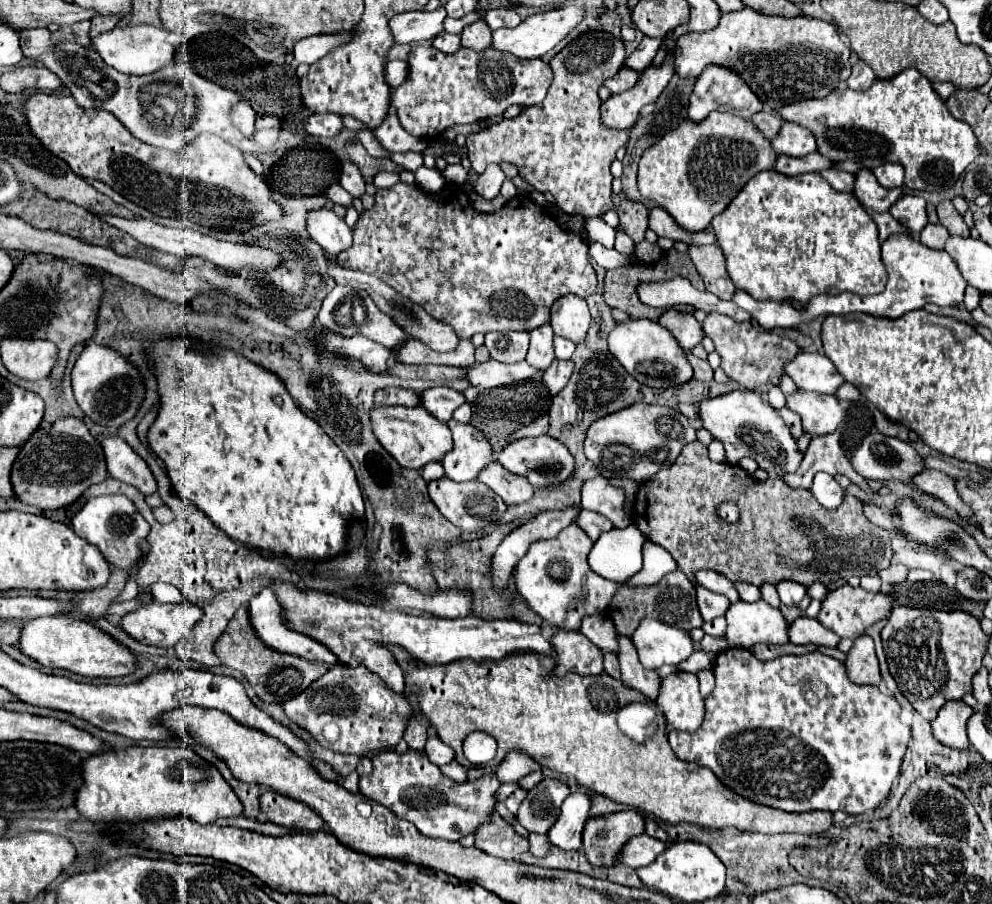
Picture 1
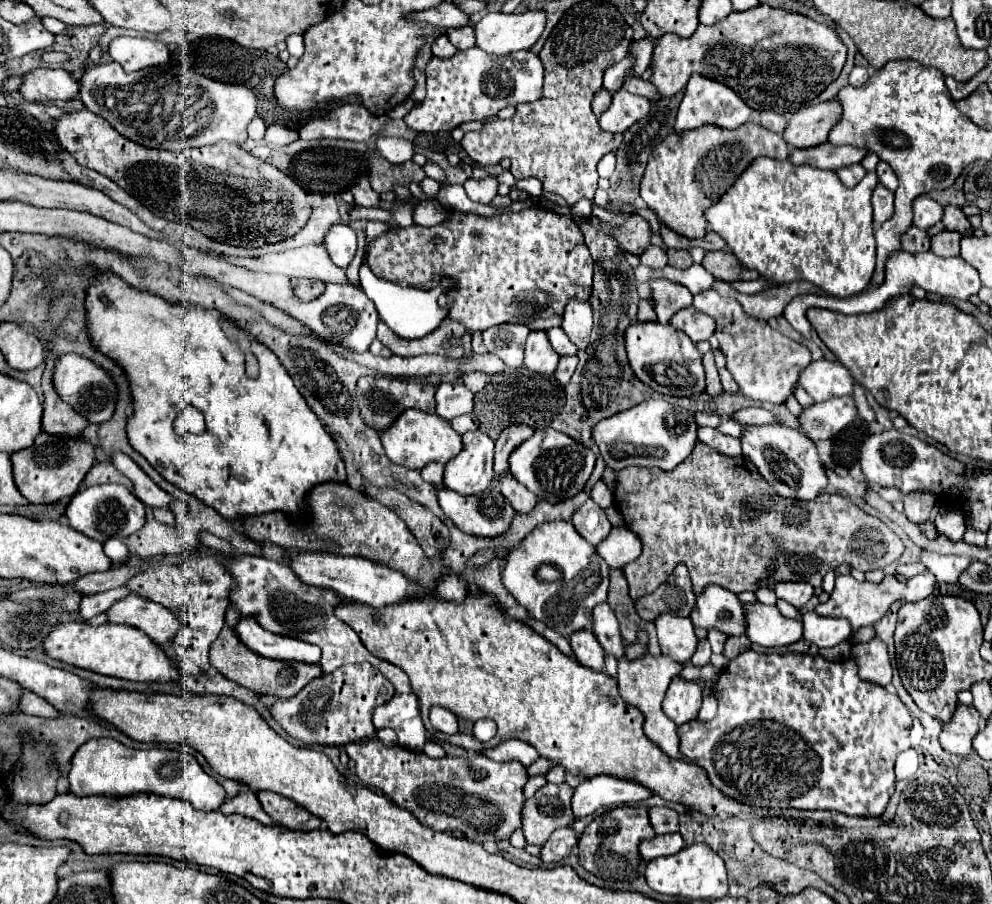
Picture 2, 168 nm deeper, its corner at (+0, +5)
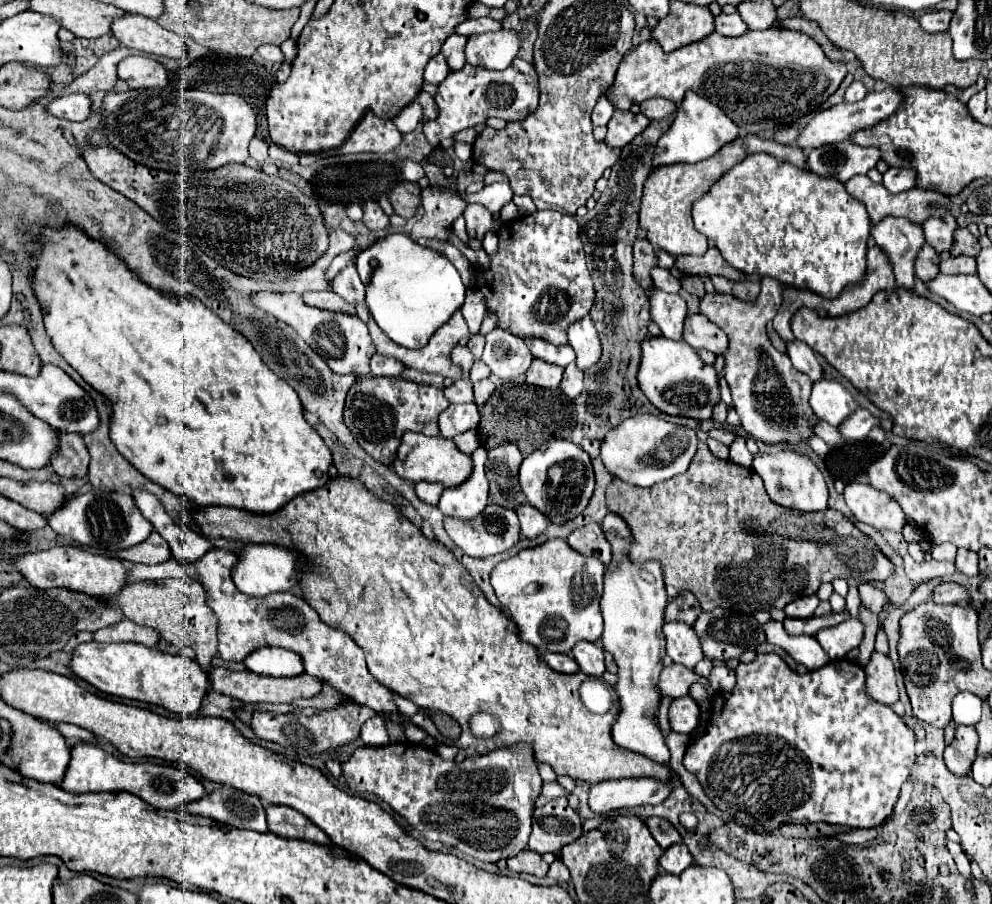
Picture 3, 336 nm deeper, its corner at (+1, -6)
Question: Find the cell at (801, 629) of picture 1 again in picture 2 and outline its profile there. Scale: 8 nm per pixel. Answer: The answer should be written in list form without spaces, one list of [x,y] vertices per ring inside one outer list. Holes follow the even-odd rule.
[[[815,612],[803,614],[803,638],[819,648],[831,648],[839,642],[845,642],[851,632],[851,624],[843,618],[823,618]]]

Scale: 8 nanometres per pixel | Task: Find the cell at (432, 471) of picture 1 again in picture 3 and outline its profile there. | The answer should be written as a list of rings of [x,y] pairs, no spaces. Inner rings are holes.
[[[418,483],[418,485],[414,487],[418,499],[424,501],[424,503],[428,503],[428,505],[436,505],[436,503],[438,503],[438,499],[440,499],[440,495],[442,495],[442,489],[444,489],[444,487],[440,487],[438,483]]]

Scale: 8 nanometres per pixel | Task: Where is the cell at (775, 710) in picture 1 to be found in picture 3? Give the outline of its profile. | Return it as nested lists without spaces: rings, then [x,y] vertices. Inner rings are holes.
[[[766,653],[766,655],[758,655],[752,663],[740,663],[736,669],[736,677],[738,677],[738,683],[730,693],[720,693],[718,697],[712,697],[712,713],[710,713],[706,731],[700,739],[696,739],[688,745],[688,751],[684,755],[684,767],[698,777],[698,781],[700,781],[704,793],[710,797],[710,801],[720,811],[738,819],[750,831],[764,833],[764,835],[780,829],[782,825],[830,823],[830,825],[848,825],[852,829],[884,825],[884,821],[892,815],[892,809],[898,801],[900,789],[908,781],[912,765],[916,761],[916,753],[914,753],[916,737],[914,737],[914,731],[888,705],[880,705],[878,701],[874,701],[866,695],[864,669],[860,665],[852,663],[850,659],[840,659],[840,661],[830,661],[828,665],[824,665],[816,671],[808,671],[806,675],[798,675],[786,665],[786,661],[780,655]]]

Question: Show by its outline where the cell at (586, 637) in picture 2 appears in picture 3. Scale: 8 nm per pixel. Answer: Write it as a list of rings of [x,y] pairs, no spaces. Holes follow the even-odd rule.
[[[576,643],[572,649],[572,657],[580,665],[580,671],[586,675],[600,677],[604,673],[604,649],[596,643]]]

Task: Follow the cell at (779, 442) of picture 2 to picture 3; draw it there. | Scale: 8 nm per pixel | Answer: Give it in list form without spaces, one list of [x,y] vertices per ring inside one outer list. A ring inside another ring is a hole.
[[[778,451],[772,455],[756,455],[754,471],[762,477],[770,499],[782,507],[798,509],[798,511],[824,511],[828,501],[828,489],[818,467],[806,457],[794,451]]]

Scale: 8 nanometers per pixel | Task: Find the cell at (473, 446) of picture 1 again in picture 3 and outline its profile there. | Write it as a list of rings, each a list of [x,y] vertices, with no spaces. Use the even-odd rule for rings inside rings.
[[[478,447],[472,453],[472,461],[474,461],[472,479],[468,479],[468,483],[462,483],[456,489],[448,489],[442,493],[438,501],[438,509],[442,511],[442,515],[458,519],[474,519],[488,505],[488,479],[484,475],[486,449]]]

